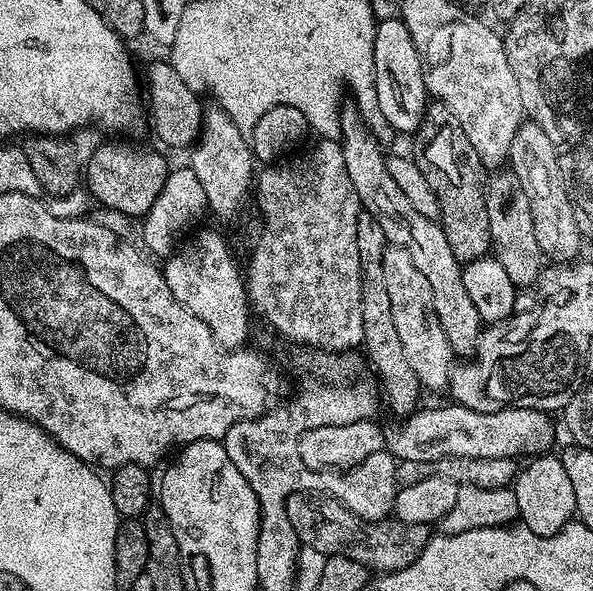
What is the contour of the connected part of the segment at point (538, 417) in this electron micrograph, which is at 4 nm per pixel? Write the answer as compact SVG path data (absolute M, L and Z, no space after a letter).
M456 403L441 405L438 409L418 408L416 413L404 418L384 437L376 420L341 421L336 425L324 425L305 430L299 439L299 459L303 459L309 469L347 470L358 468L368 462L371 455L382 452L387 446L397 461L437 461L441 457L470 457L471 459L499 459L500 457L520 458L520 453L528 455L548 454L553 448L553 421L548 412L539 409L500 409L484 413L468 409Z

